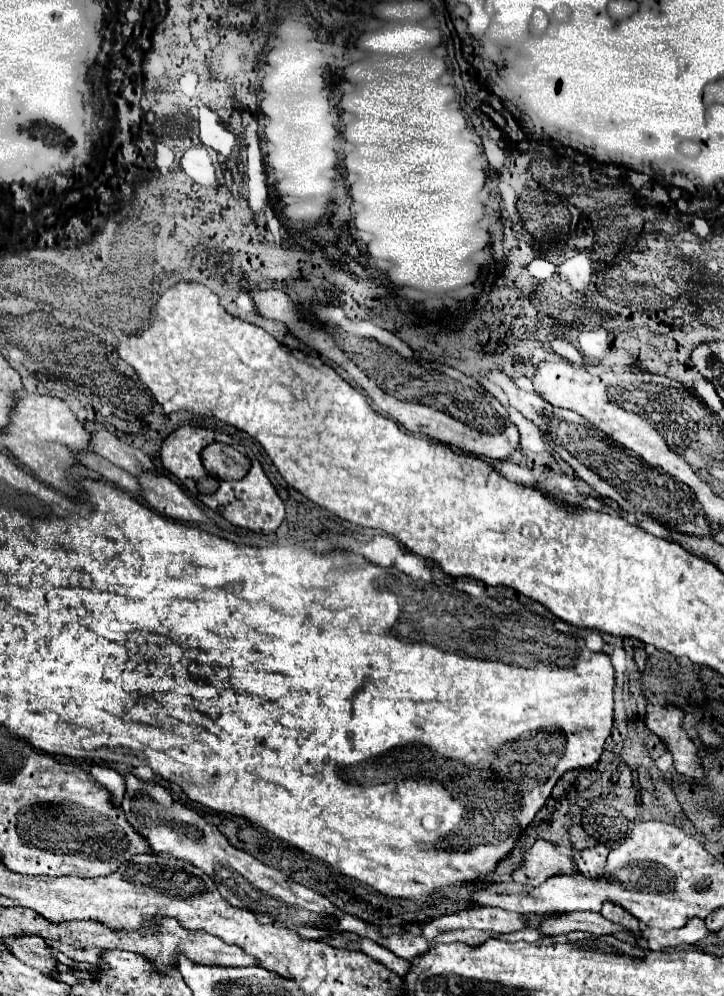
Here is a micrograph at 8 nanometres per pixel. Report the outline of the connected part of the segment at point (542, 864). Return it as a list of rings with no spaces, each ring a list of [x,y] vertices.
[[[537,840],[523,852],[523,862],[513,870],[513,880],[529,886],[543,884],[553,874],[571,874],[573,860],[547,840]]]

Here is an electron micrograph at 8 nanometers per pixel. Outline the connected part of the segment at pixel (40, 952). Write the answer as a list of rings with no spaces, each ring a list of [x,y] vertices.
[[[9,936],[3,942],[9,946],[13,956],[27,966],[33,966],[43,974],[57,972],[57,960],[49,954],[47,942],[43,942],[39,936]]]

